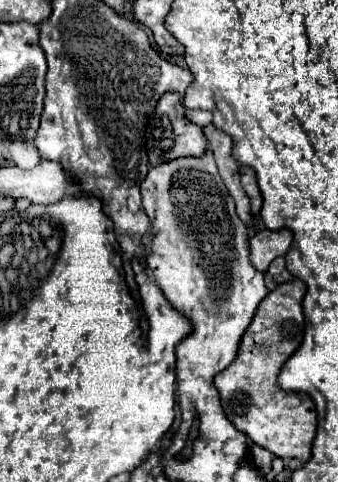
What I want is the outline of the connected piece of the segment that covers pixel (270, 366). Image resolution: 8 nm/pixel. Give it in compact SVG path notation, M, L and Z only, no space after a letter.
M301 280L279 284L259 304L235 362L215 376L215 388L221 396L221 406L235 428L245 432L255 444L279 458L299 458L303 462L311 456L311 442L317 430L315 404L308 394L285 392L277 386L277 374L283 362L299 348L305 332L305 318L301 302L305 284Z

